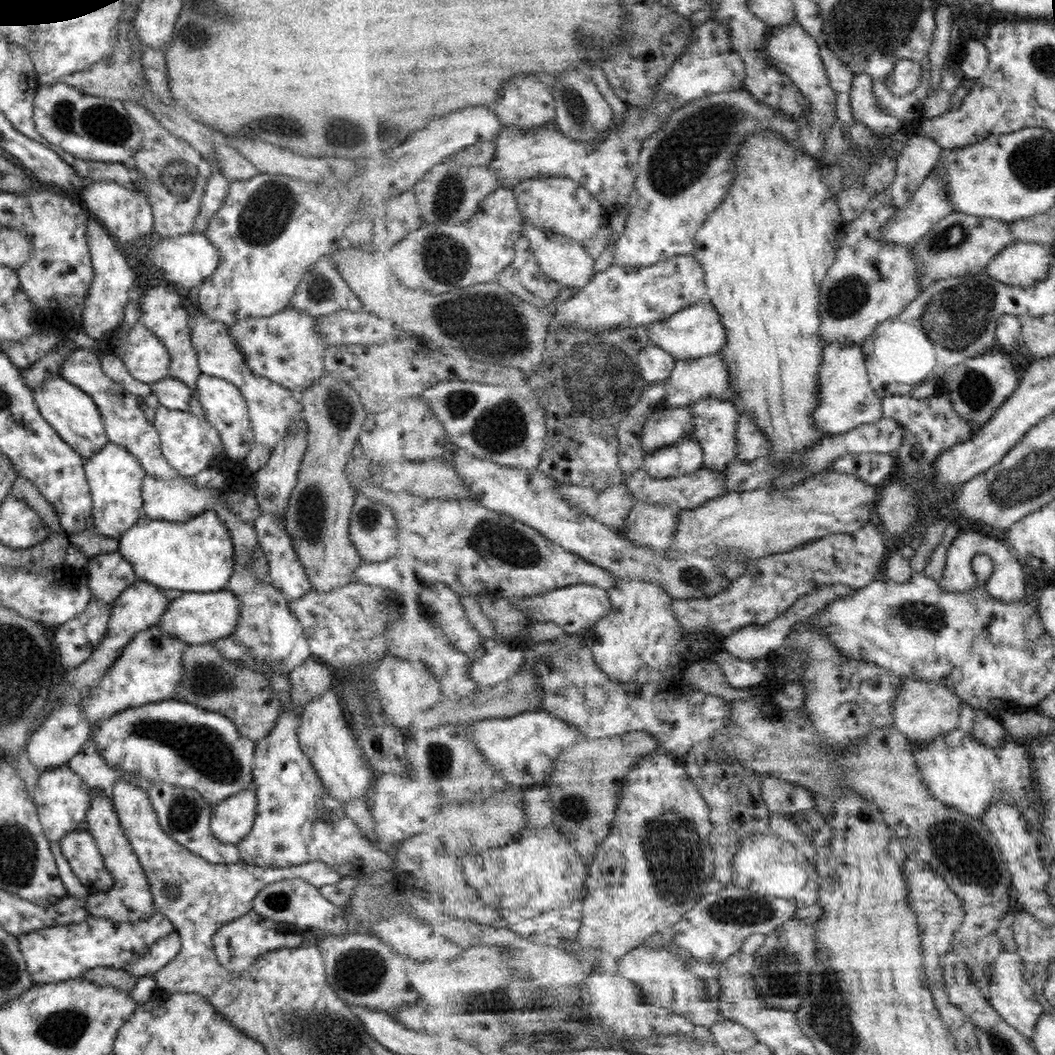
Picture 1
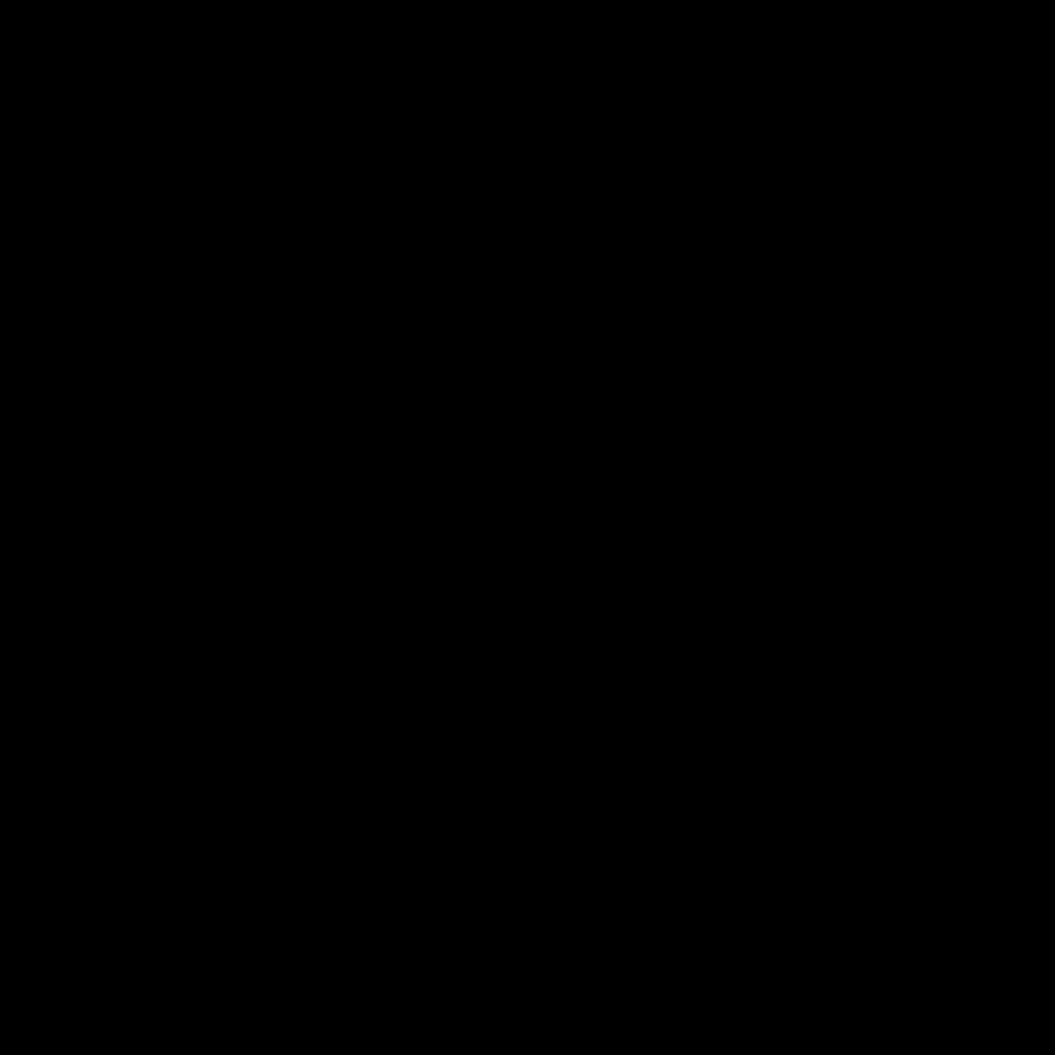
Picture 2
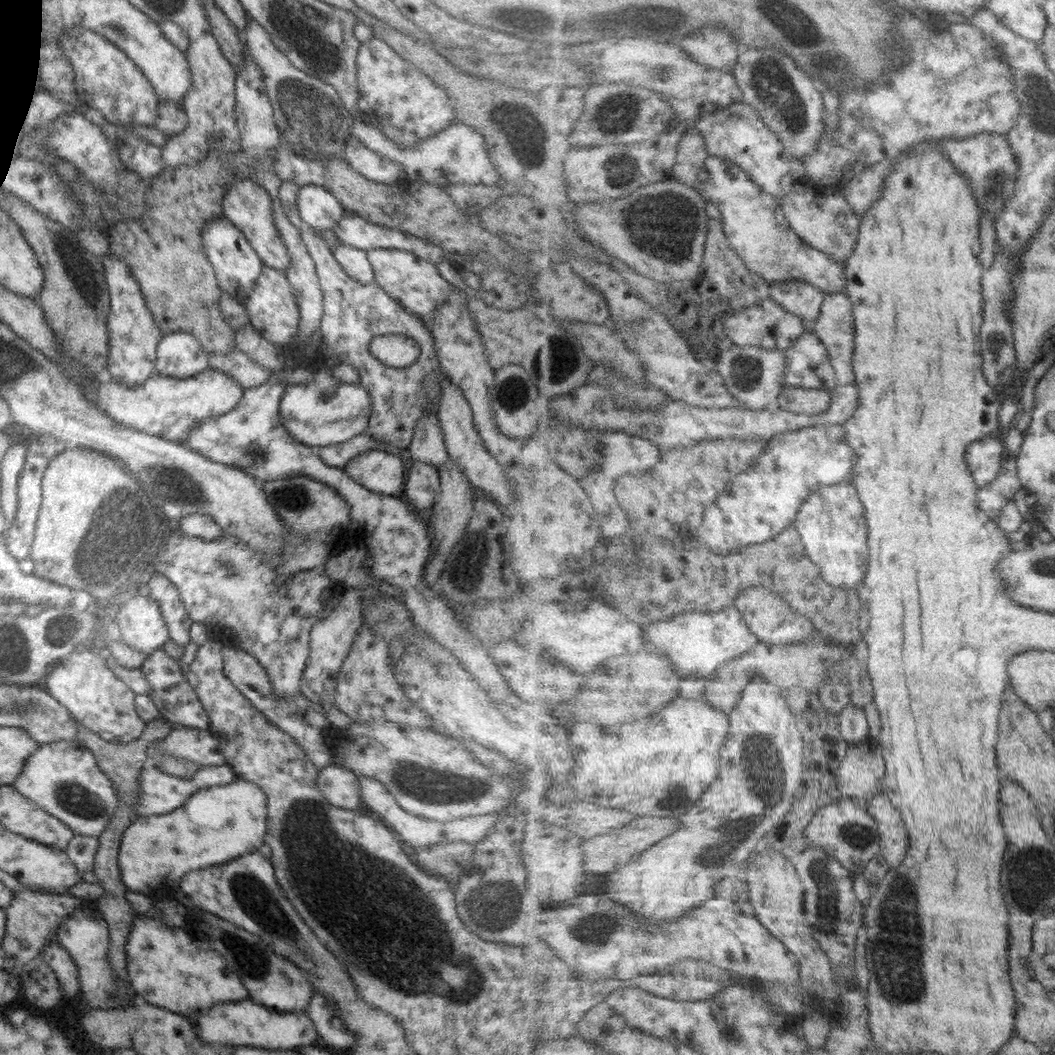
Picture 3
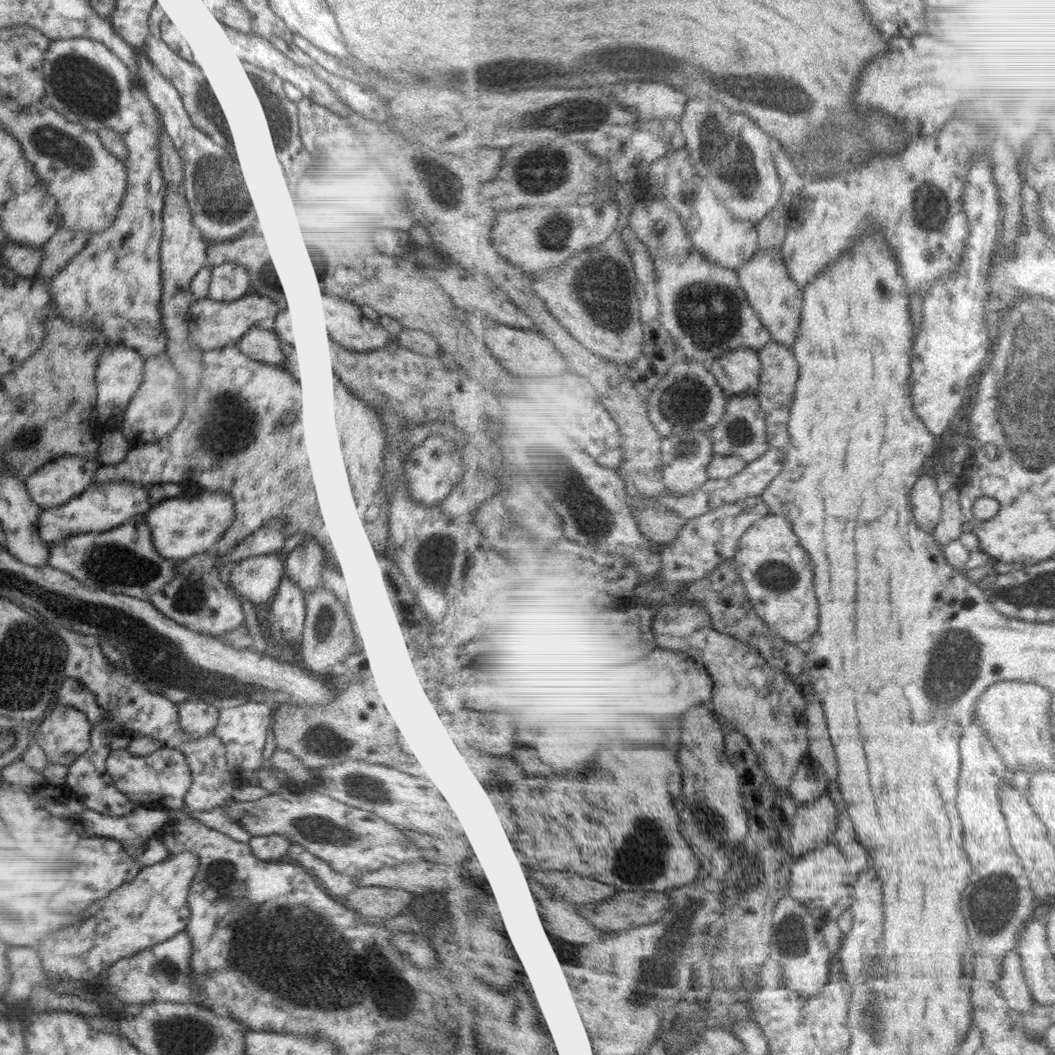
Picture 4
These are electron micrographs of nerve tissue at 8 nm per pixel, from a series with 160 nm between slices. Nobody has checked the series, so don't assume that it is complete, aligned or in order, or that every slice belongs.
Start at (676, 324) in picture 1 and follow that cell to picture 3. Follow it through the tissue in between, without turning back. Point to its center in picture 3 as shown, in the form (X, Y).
(758, 228)

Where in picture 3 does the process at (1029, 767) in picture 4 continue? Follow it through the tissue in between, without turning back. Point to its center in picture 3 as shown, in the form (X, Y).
(1041, 676)

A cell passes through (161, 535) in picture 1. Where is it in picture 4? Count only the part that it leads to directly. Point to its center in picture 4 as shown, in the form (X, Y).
(179, 529)

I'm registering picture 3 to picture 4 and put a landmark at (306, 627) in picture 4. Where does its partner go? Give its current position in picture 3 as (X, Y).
(429, 521)

